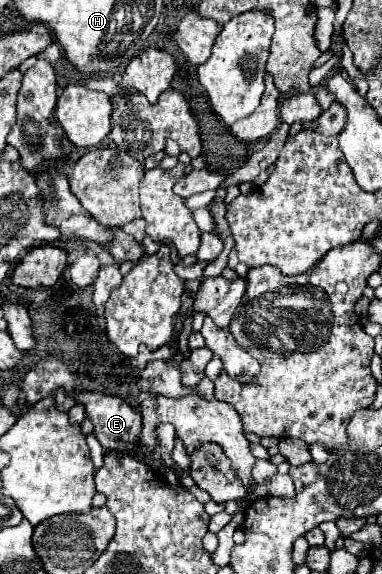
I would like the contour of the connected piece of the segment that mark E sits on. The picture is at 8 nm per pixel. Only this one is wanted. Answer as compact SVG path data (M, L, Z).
M83 391L77 395L77 401L85 405L85 411L95 425L95 437L105 449L127 453L139 449L137 433L141 433L141 413L125 399Z

